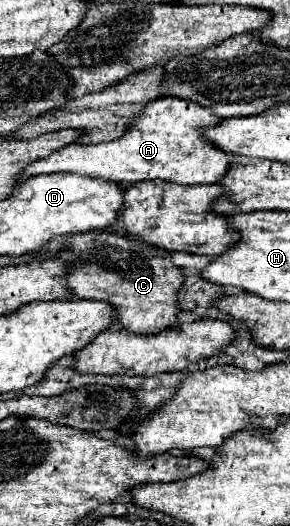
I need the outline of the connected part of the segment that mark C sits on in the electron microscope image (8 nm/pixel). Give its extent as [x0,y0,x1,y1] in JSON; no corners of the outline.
[59,231,185,335]

